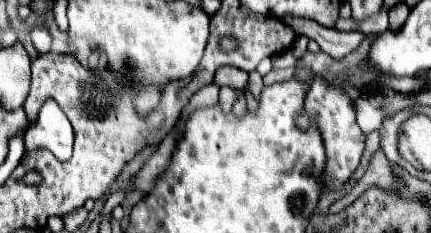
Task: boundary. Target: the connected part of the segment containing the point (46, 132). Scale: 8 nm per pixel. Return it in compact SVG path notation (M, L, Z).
M53 98L45 100L37 114L37 120L25 130L23 158L35 152L37 148L47 148L63 162L71 158L73 128Z

